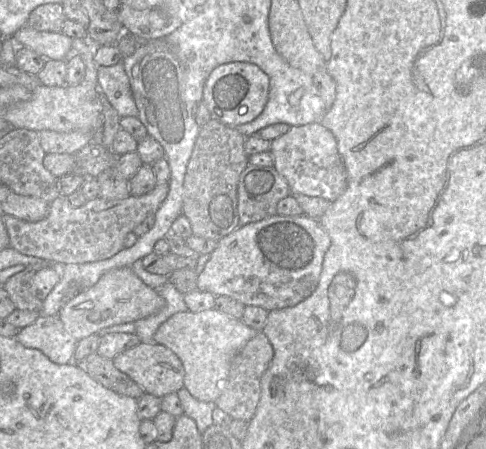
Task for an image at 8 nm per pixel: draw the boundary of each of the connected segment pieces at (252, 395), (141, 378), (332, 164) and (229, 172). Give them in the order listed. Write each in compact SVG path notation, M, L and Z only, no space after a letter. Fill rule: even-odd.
M258 331L245 346L233 358L228 377L222 382L222 389L219 397L214 402L232 419L249 422L254 416L260 396L261 378L269 367L274 356L273 347L263 332Z
M141 342L112 359L114 366L136 382L145 393L160 399L184 388L185 370L180 358L169 348L157 343Z
M320 122L290 127L285 134L271 140L269 151L274 157L274 168L286 179L292 194L322 197L333 202L346 190L347 174L337 140Z
M210 119L200 128L184 179L183 208L191 225L192 235L220 240L240 226L238 214L238 181L249 165L244 144L246 136L234 127Z

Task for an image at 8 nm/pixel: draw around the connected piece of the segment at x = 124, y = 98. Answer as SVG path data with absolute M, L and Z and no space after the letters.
M123 62L113 66L99 66L97 81L108 102L120 117L137 117L138 109Z

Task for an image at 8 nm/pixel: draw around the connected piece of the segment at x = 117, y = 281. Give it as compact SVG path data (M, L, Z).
M130 266L112 269L92 287L70 299L59 311L58 317L65 329L78 341L99 330L146 318L165 305L158 292L146 285Z

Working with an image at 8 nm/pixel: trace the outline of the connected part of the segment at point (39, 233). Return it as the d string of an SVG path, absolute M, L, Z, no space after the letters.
M157 183L155 188L145 195L131 194L122 200L97 197L88 200L80 207L72 206L67 196L59 196L49 203L48 215L38 222L28 222L12 215L3 215L10 240L8 248L59 266L109 259L125 249L124 241L127 234L133 232L148 215L155 215L165 200L168 190L168 183Z

